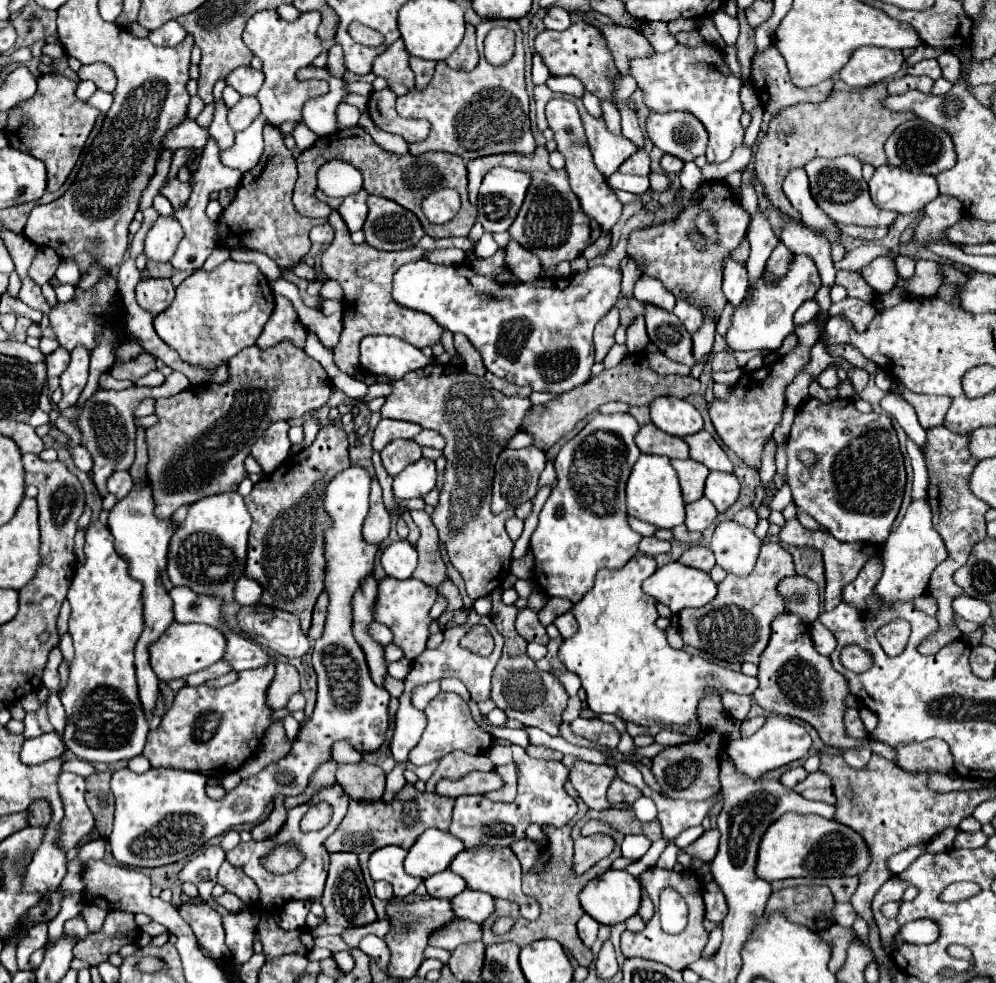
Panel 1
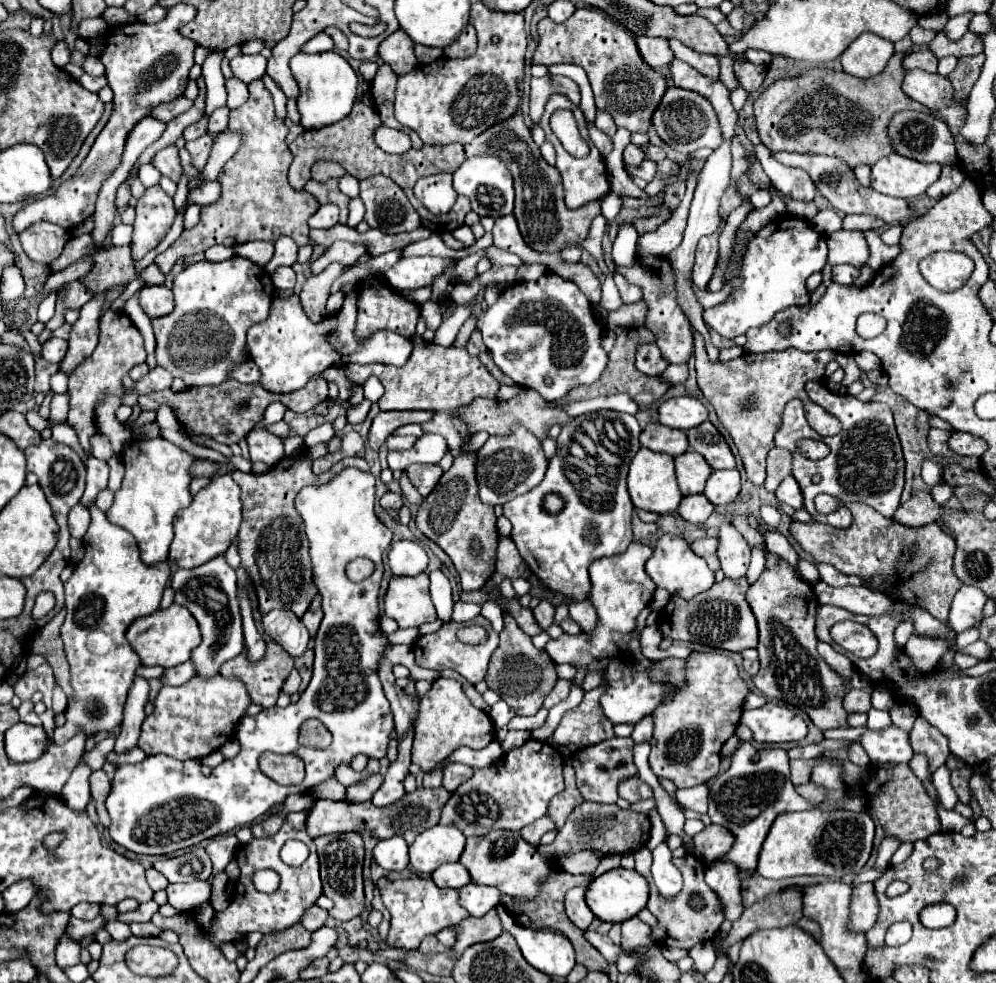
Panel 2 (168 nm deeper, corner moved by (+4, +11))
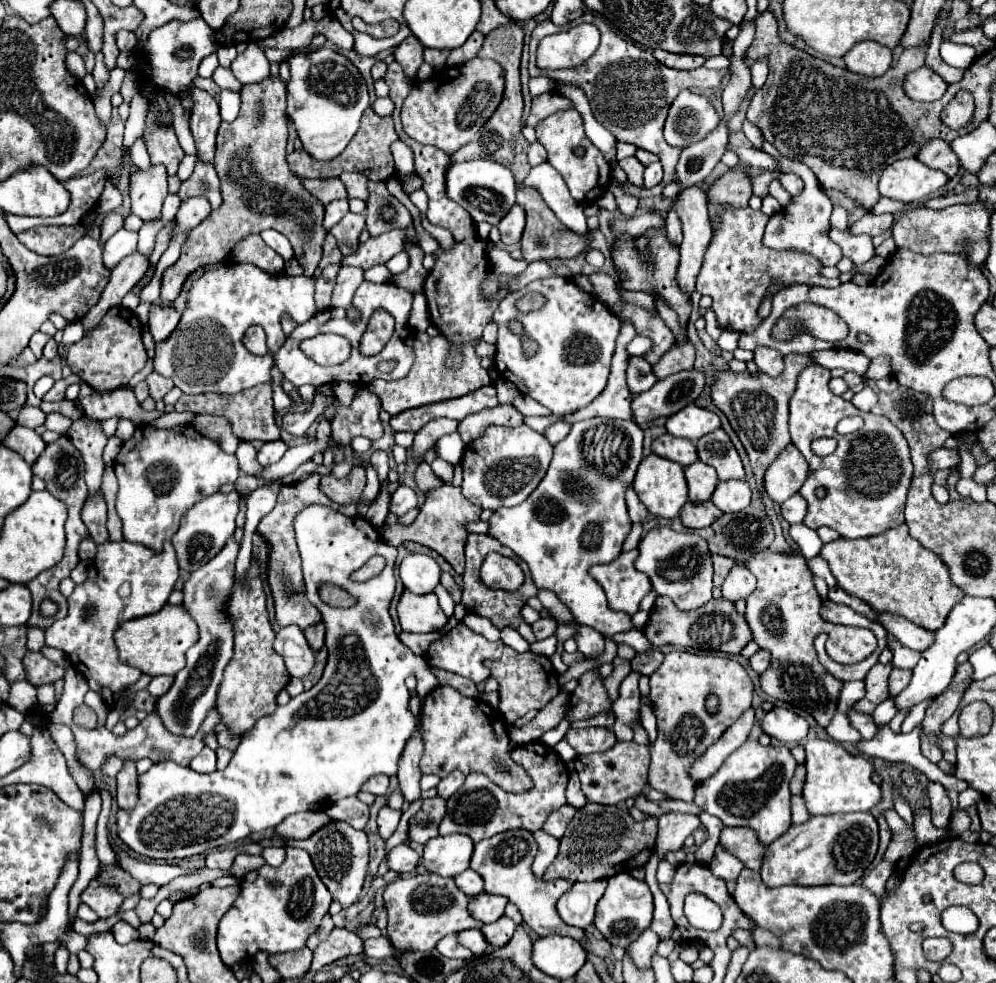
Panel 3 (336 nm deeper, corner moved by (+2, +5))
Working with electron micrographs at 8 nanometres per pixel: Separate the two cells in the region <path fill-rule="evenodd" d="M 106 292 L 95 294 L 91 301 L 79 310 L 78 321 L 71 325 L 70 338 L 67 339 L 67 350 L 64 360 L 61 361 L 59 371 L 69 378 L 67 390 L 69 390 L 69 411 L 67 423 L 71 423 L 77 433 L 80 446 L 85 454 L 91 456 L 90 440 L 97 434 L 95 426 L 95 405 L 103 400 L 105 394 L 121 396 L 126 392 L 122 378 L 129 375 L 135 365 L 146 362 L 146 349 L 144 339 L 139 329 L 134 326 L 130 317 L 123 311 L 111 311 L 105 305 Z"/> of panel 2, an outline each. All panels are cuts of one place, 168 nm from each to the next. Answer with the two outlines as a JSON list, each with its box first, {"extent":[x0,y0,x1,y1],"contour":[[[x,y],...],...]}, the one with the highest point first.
[{"extent":[59,292,106,377],"contour":[[[106,292],[95,294],[94,298],[79,310],[78,321],[71,325],[66,356],[59,367],[59,371],[67,377],[72,375],[73,370],[76,370],[96,349],[99,341],[100,320],[106,308],[106,294]]]},{"extent":[67,308,147,456],"contour":[[[105,308],[100,320],[99,341],[92,355],[85,359],[72,375],[69,375],[69,411],[67,423],[71,423],[77,433],[80,446],[85,454],[91,456],[90,440],[97,434],[95,426],[95,405],[103,400],[105,394],[121,396],[126,392],[122,378],[129,375],[135,365],[146,362],[147,352],[144,339],[130,317],[123,311]]]}]

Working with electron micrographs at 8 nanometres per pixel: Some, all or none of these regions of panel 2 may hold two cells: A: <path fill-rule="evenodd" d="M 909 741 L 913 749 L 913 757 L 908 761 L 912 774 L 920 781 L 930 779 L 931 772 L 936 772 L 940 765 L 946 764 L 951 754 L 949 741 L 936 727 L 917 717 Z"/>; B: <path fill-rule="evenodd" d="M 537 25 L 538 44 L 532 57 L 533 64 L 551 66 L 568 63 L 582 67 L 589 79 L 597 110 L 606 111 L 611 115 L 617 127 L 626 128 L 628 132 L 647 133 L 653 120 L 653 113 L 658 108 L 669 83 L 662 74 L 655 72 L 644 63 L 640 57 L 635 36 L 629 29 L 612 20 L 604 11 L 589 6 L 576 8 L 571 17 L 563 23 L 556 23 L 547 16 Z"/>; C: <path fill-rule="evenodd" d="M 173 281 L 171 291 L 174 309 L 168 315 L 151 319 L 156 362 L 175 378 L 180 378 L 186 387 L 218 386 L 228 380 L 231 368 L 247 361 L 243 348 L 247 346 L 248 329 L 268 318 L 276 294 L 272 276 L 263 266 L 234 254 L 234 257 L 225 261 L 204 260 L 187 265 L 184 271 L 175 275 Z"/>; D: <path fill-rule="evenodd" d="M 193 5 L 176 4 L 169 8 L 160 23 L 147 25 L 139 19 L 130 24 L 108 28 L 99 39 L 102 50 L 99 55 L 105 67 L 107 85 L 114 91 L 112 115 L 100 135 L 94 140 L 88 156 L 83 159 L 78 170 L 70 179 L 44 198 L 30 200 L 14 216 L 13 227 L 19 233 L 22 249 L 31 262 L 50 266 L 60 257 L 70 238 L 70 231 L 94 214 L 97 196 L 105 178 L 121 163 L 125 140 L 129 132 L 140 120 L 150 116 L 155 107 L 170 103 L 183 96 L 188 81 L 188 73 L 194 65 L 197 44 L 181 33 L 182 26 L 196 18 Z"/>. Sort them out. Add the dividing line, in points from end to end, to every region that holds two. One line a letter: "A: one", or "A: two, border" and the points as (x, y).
A: two, border (913, 754), (920, 752), (928, 761), (928, 768), (931, 771)
B: one
C: one
D: two, border (69, 231), (61, 225), (41, 220), (28, 226), (19, 234)

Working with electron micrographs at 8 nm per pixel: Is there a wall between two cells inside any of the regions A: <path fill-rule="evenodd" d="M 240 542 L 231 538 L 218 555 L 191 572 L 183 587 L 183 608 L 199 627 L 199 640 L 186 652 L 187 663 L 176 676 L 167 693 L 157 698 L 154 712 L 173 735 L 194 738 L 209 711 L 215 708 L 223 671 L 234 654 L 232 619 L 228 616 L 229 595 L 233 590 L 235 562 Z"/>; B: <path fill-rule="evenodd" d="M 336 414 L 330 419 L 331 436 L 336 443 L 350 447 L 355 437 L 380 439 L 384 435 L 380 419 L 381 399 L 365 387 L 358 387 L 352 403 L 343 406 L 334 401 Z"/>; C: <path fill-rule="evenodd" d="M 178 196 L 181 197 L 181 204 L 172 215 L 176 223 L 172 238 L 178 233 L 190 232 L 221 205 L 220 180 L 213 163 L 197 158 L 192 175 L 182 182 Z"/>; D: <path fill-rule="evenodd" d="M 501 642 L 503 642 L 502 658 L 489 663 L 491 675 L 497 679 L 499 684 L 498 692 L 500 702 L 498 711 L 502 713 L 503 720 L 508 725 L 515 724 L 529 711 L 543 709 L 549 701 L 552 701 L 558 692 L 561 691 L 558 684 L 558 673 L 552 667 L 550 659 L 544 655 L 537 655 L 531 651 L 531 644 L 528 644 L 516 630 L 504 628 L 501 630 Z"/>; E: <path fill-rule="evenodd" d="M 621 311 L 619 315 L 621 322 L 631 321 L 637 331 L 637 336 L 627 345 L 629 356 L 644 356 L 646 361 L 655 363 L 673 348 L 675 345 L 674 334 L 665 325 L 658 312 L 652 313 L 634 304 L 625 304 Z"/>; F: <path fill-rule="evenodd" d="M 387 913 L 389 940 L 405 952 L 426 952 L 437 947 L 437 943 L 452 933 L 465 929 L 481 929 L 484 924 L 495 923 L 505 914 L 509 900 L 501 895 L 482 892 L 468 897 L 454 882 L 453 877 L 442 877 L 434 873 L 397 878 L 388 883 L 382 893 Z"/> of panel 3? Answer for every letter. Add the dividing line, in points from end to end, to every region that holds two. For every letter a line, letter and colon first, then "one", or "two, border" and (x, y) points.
A: one
B: one
C: two, border (181, 200), (190, 196), (202, 195), (213, 209)
D: two, border (505, 646), (509, 645), (519, 651), (530, 650)
E: two, border (637, 335), (645, 335), (652, 341), (652, 345), (647, 353), (642, 355)
F: two, border (469, 898), (467, 910), (484, 923)

